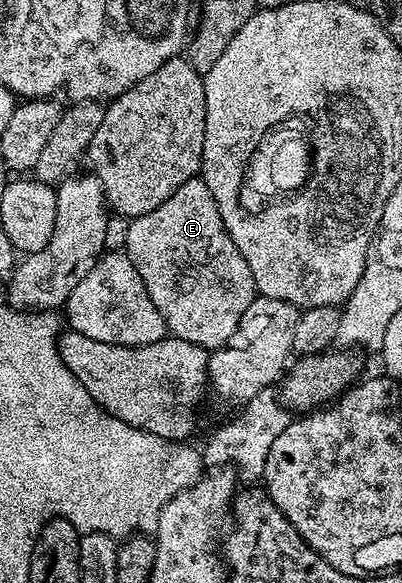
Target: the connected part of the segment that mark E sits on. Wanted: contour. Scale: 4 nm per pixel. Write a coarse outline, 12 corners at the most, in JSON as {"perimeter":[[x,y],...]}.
{"perimeter":[[198,176],[125,252],[168,334],[229,340],[253,271]]}

